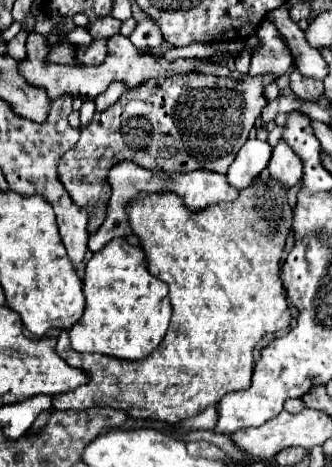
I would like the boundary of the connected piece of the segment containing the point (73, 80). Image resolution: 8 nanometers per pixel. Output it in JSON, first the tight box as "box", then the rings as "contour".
{"box":[19,31,225,101],"contour":[[[33,31],[29,35],[29,39],[27,39],[27,59],[19,61],[19,71],[29,83],[47,89],[47,95],[51,99],[57,99],[61,95],[71,95],[73,99],[81,97],[81,101],[89,101],[89,99],[95,99],[97,95],[101,95],[103,91],[107,91],[107,87],[113,81],[123,81],[127,85],[127,89],[135,89],[141,83],[147,83],[149,79],[185,75],[185,73],[197,71],[199,63],[203,63],[203,61],[211,61],[211,63],[221,65],[221,67],[225,65],[225,57],[217,57],[217,59],[211,59],[211,57],[207,57],[207,59],[175,59],[175,61],[169,61],[169,59],[153,55],[153,53],[141,53],[123,35],[113,35],[109,39],[107,57],[105,57],[105,61],[101,65],[53,65],[53,63],[45,63],[45,55],[47,53],[49,53],[47,39]]]}

